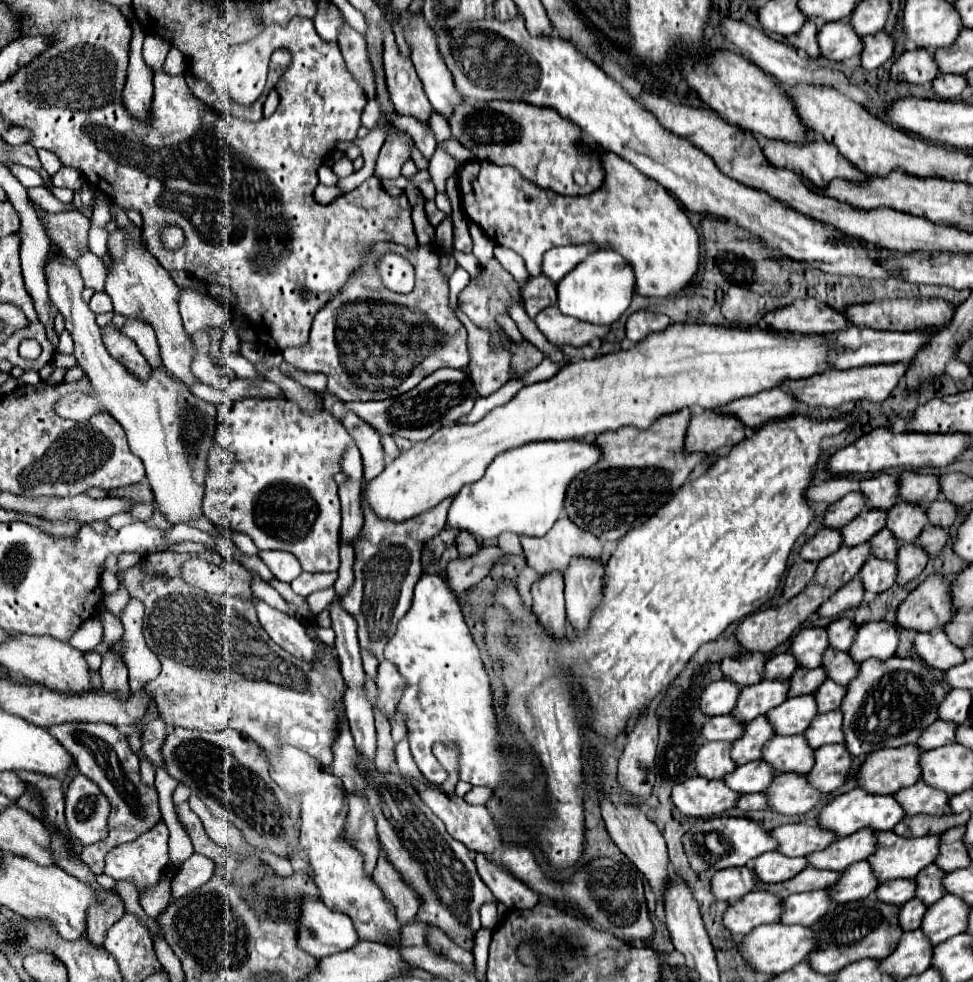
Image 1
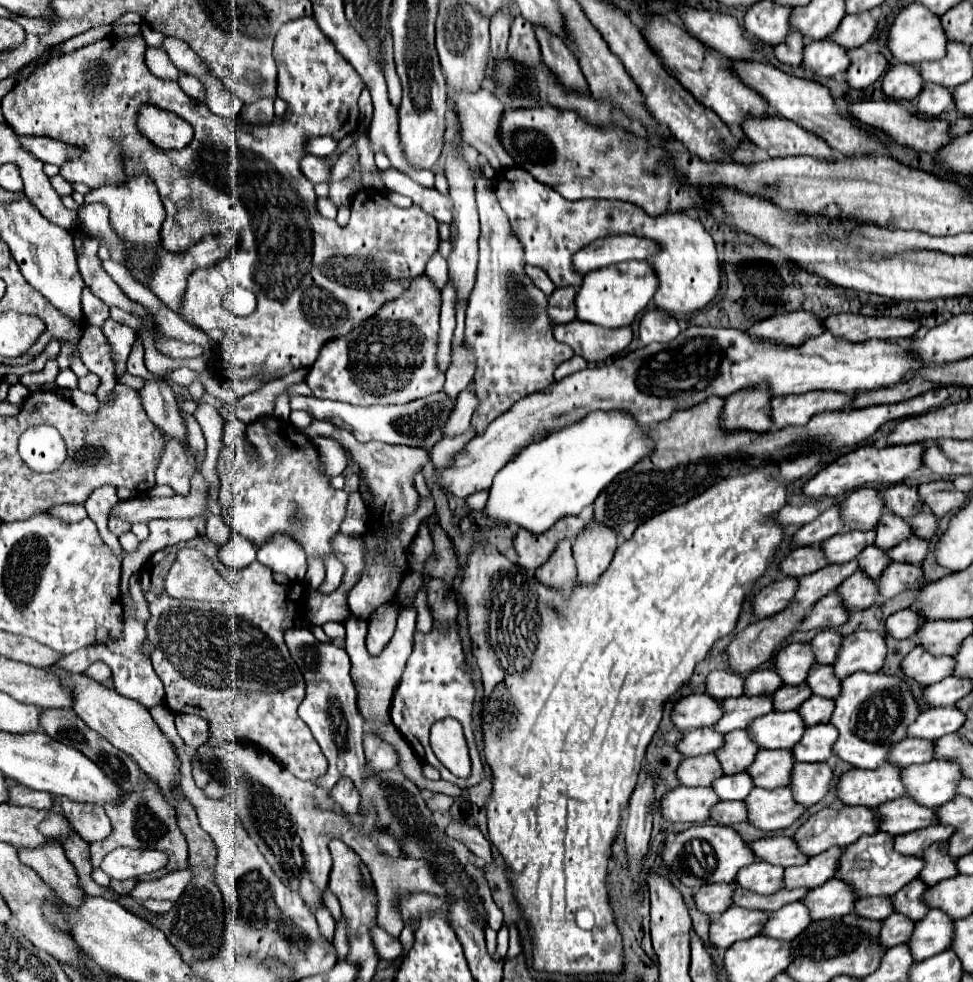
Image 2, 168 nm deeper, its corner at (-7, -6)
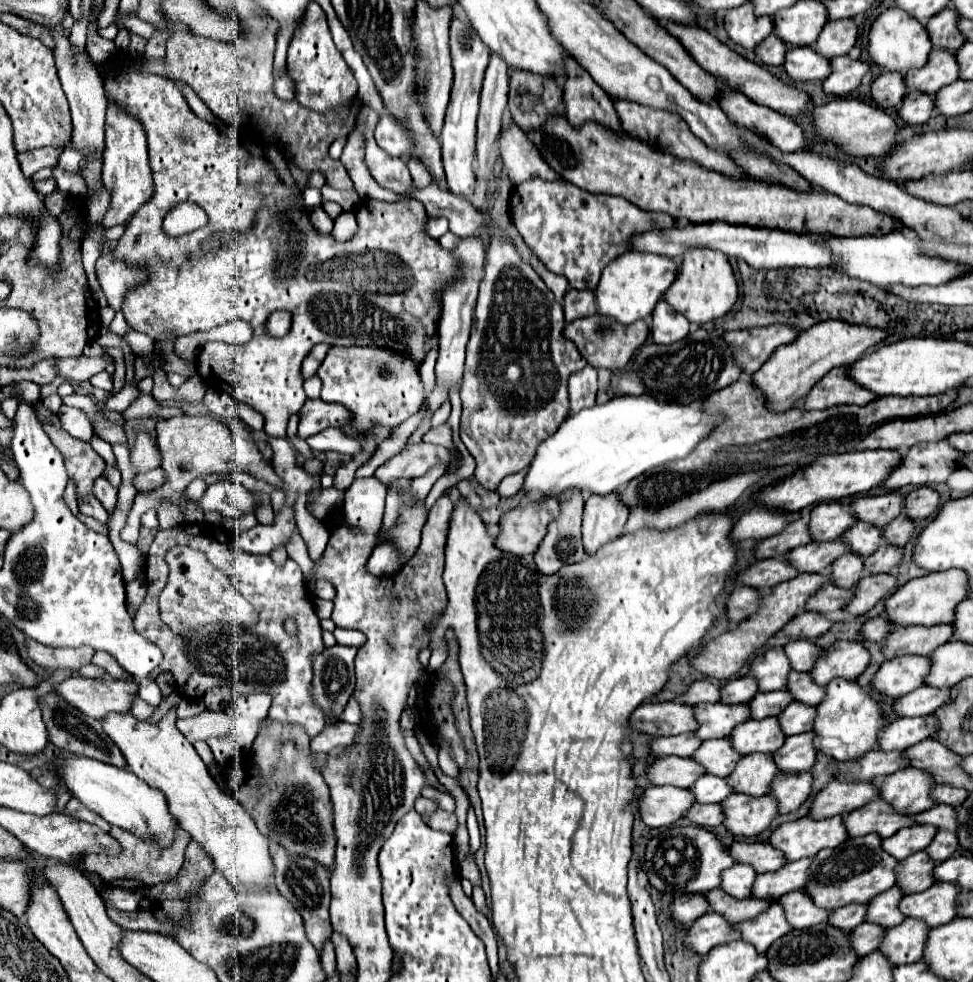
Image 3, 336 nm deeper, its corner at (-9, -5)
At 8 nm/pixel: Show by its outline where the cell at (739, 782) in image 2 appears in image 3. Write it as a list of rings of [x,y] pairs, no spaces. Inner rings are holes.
[[[704,774],[704,778],[700,778],[700,782],[696,782],[696,786],[692,786],[690,790],[696,794],[696,800],[700,804],[722,802],[730,794],[734,794],[734,788],[728,786],[724,778],[716,778],[714,774]]]

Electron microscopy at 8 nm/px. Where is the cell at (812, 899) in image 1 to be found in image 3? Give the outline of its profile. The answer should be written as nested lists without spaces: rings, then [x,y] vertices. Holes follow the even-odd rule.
[[[780,904],[770,906],[764,914],[760,914],[760,918],[740,922],[736,928],[742,932],[744,942],[752,942],[756,950],[760,950],[760,954],[764,954],[778,938],[792,930]]]

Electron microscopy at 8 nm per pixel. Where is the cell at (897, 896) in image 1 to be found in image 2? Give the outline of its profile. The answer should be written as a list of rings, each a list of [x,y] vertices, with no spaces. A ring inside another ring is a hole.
[[[862,897],[862,899],[856,899],[854,911],[858,915],[862,915],[864,919],[882,921],[882,919],[886,919],[892,913],[892,907],[890,907],[890,899],[884,899],[884,897]]]

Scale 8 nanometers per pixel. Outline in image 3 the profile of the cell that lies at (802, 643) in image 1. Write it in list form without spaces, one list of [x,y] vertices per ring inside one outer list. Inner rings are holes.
[[[782,648],[766,650],[762,656],[754,658],[750,664],[750,674],[756,676],[762,690],[784,690],[788,686],[788,674],[792,666]]]

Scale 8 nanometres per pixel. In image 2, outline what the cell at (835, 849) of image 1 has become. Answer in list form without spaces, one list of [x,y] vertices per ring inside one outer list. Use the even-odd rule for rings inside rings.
[[[832,847],[820,855],[810,857],[800,867],[786,867],[784,877],[782,877],[782,889],[796,889],[796,887],[814,889],[826,883],[830,877],[836,875],[840,855],[842,855],[842,849]]]

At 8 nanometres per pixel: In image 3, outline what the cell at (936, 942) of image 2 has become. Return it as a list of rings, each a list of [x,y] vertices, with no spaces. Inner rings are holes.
[[[906,918],[900,926],[888,928],[880,952],[884,952],[892,964],[912,964],[922,960],[930,926],[920,918]]]

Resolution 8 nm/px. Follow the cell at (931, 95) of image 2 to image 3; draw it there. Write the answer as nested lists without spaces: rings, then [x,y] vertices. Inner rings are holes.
[[[912,90],[904,98],[904,104],[898,112],[902,120],[906,120],[908,124],[926,124],[932,118],[934,108],[936,108],[934,96],[928,96],[920,90]]]

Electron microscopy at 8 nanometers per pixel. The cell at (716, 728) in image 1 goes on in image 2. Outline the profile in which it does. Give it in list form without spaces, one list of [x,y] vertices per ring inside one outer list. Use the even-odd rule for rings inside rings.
[[[702,727],[684,733],[684,739],[678,741],[678,751],[682,751],[684,757],[698,757],[706,753],[714,753],[724,743],[724,735],[714,731],[712,727]]]

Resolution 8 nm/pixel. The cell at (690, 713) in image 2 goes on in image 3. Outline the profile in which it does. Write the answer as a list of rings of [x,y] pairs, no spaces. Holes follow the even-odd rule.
[[[682,702],[642,704],[630,718],[630,726],[650,736],[676,736],[688,730],[696,730],[698,722],[694,706]]]

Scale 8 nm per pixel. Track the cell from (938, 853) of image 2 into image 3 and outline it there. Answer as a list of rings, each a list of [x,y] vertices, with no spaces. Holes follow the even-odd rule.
[[[920,850],[912,854],[910,858],[900,862],[900,882],[898,886],[904,890],[904,894],[914,894],[930,888],[934,878],[934,866],[936,862],[928,856],[926,850]]]

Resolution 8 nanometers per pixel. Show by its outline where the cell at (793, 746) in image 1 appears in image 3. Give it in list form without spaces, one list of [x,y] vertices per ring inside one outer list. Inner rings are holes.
[[[748,754],[742,756],[742,762],[726,780],[734,788],[734,792],[764,796],[770,792],[776,774],[778,774],[778,766],[772,754]]]

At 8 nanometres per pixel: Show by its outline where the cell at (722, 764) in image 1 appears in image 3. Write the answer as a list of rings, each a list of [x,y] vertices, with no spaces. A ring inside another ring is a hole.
[[[678,756],[658,758],[648,770],[648,778],[652,784],[656,786],[670,784],[676,788],[690,788],[704,774],[706,768],[698,764],[694,758],[678,758]]]

